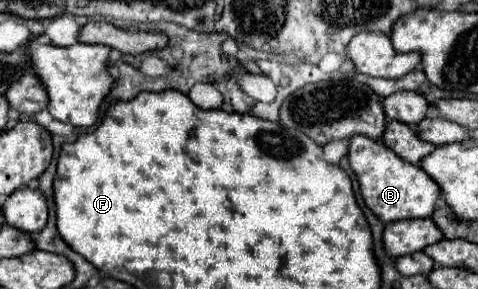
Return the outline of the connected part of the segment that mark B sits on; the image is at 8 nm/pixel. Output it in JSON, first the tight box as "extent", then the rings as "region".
{"extent":[348,135,440,223],"region":[[[354,135],[350,139],[348,159],[350,167],[358,177],[366,205],[384,223],[412,217],[430,217],[434,213],[436,201],[440,197],[440,185],[432,177],[428,177],[422,167],[416,167],[396,157],[396,153],[392,153],[386,145],[382,145],[382,141],[372,141],[370,137],[364,135]]]}

